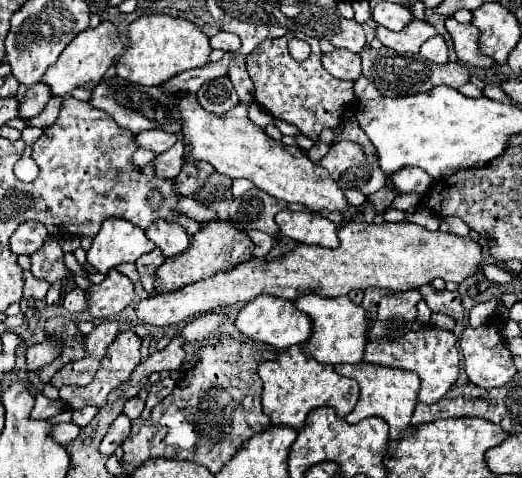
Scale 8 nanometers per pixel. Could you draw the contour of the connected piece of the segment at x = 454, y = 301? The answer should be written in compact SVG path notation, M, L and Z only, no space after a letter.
M423 285L419 287L419 293L423 295L423 301L429 305L433 313L445 313L453 317L457 323L461 323L463 307L459 291L435 291L431 285Z

